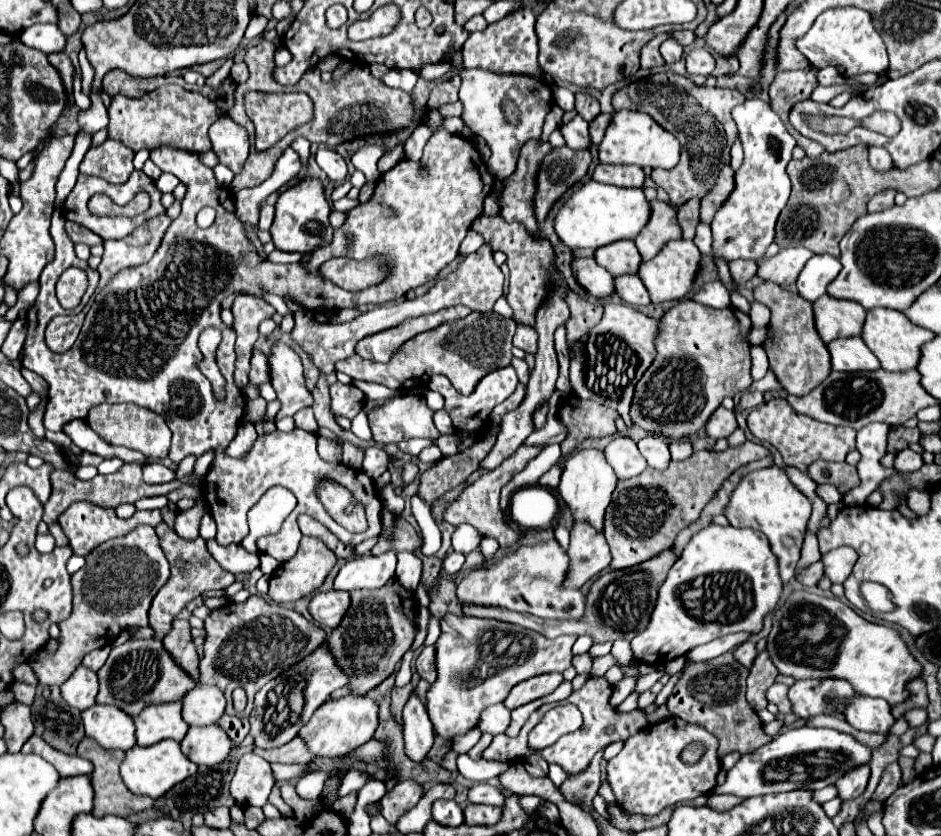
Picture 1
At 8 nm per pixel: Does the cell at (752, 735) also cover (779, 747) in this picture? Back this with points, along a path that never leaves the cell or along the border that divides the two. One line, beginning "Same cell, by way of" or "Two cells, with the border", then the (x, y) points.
Two cells, with the border (741, 755), (749, 754), (750, 752), (753, 752), (754, 750), (760, 748), (760, 746), (769, 744), (772, 741), (772, 737)

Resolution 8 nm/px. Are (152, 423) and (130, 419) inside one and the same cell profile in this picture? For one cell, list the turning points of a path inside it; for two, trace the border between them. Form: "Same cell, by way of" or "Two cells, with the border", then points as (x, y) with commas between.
Same cell, by way of (141, 424)

